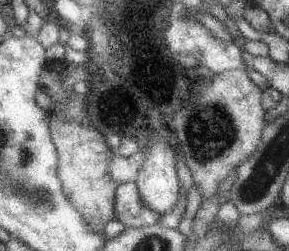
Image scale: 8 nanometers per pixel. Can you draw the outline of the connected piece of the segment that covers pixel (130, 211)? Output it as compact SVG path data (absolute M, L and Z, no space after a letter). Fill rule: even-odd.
M124 182L115 191L114 219L120 220L125 227L139 228L159 223L160 218L140 197L135 182Z

